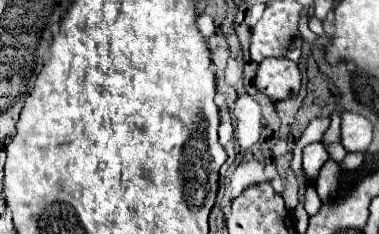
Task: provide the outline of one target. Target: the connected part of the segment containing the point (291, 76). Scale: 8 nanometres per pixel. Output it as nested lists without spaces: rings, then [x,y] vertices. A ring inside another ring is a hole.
[[[263,59],[257,69],[255,85],[271,101],[295,97],[301,89],[301,71],[289,59]]]

